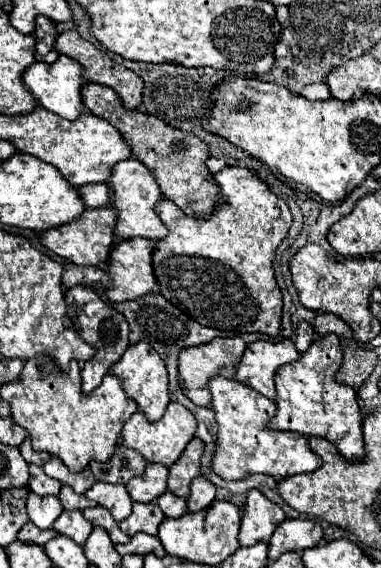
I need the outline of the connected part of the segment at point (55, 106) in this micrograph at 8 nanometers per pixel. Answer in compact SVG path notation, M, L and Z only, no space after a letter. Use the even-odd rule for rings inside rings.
M59 55L59 59L51 65L47 63L33 63L29 69L23 73L23 83L35 97L35 101L45 107L47 111L63 117L63 119L77 119L77 115L83 113L83 101L81 101L81 85L83 81L83 67L75 63L67 55Z

